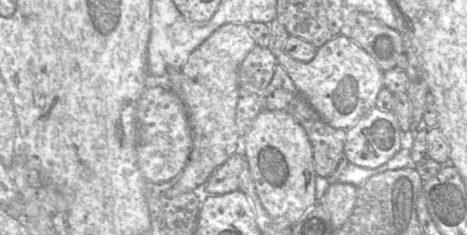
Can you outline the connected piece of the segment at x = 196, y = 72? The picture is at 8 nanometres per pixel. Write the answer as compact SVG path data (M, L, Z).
M227 23L220 26L217 30L215 30L200 46L198 46L189 56L185 65L181 68L182 73L182 83L180 85L180 92L178 93L183 100L186 111L188 114L188 118L190 121L192 134L193 134L193 148L188 160L187 165L185 166L184 170L178 177L178 179L174 182L175 188L177 188L181 192L191 192L195 189L200 189L198 192L201 192L201 188L205 185L211 175L215 172L215 170L222 165L229 157L231 157L235 153L243 154L243 145L242 145L242 138L237 131L236 126L236 107L237 102L239 99L239 78L238 78L238 70L247 56L247 54L252 50L252 48L256 45L254 38L252 37L251 33L249 32L247 25L245 24L234 24L234 23Z

